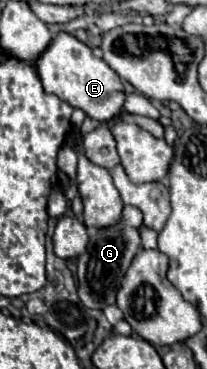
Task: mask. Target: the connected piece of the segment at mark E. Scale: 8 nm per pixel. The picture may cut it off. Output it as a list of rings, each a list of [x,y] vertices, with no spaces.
[[[60,31],[52,43],[36,59],[36,71],[44,85],[46,93],[54,93],[58,99],[68,101],[74,109],[82,109],[88,117],[98,121],[108,121],[118,115],[124,105],[124,85],[120,77],[98,57],[92,55],[92,49],[78,41],[74,35]]]

